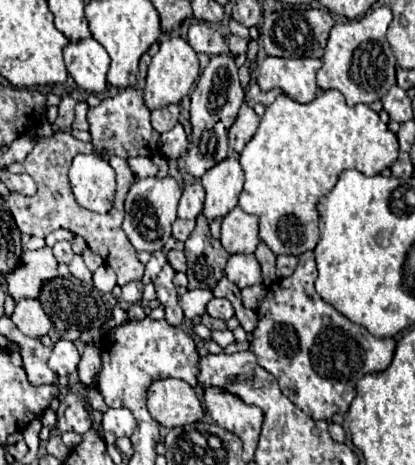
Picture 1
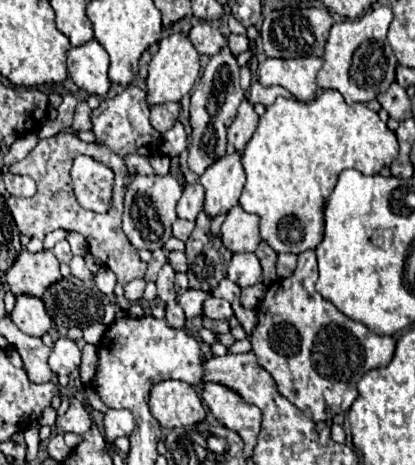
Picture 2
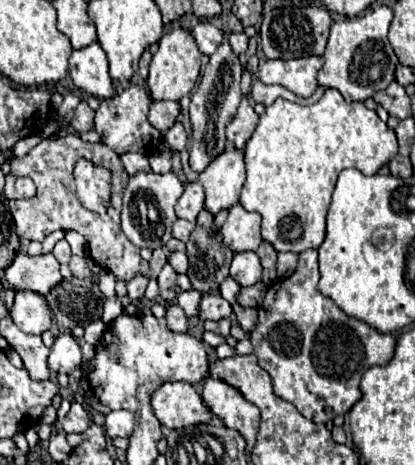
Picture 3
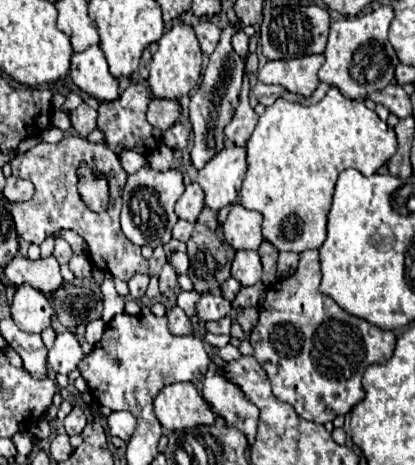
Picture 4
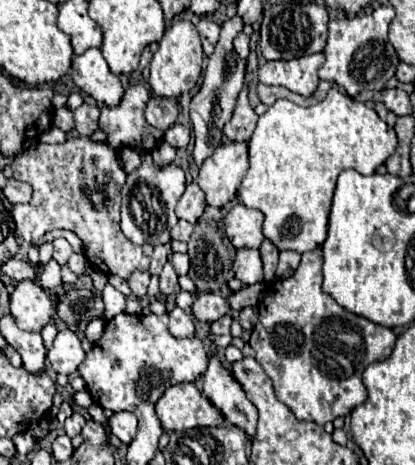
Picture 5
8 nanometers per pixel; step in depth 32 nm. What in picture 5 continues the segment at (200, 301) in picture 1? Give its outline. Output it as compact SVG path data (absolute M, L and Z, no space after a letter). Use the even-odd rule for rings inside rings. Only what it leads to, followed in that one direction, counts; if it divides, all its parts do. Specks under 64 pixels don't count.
M180 292L176 296L176 306L180 306L186 314L192 314L192 304L196 300L196 292Z

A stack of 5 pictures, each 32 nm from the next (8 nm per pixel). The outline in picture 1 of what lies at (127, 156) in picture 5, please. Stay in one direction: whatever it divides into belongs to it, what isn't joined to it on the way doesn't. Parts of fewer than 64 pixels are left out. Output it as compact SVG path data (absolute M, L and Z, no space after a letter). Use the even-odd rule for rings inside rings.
M142 156L128 158L128 164L130 164L132 172L134 172L138 178L146 178L146 176L156 176L156 174L158 174L158 166L156 166L150 158L142 158Z

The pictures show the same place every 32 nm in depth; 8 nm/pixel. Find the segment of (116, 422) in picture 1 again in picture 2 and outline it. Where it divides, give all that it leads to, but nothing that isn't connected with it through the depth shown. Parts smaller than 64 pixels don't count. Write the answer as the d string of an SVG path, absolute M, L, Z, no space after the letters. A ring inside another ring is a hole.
M108 410L104 414L104 438L108 444L112 444L118 436L130 436L134 426L134 416L128 410Z

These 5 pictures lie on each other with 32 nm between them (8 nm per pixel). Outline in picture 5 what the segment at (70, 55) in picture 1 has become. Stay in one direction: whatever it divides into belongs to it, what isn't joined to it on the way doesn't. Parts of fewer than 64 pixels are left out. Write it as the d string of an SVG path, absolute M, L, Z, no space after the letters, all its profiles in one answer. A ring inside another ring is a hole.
M88 48L84 54L74 56L70 76L74 84L90 94L98 104L116 106L122 100L122 82L110 72L100 48Z

